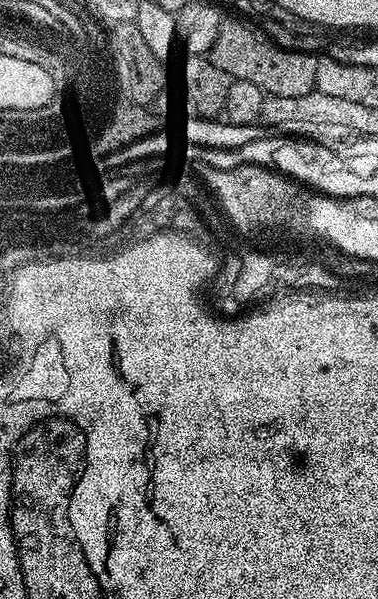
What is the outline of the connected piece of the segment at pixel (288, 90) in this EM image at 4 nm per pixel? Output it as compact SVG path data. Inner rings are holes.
M220 21L217 40L209 55L211 62L232 80L248 81L267 96L305 96L315 90L317 57L301 48L287 49L271 40L262 30L254 30L243 22Z

